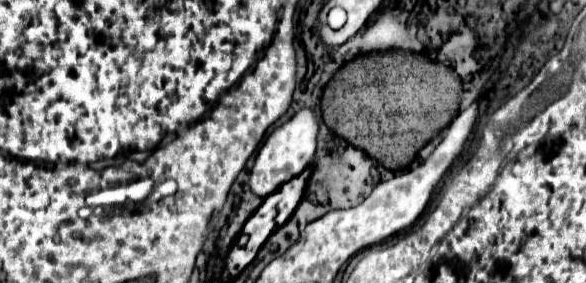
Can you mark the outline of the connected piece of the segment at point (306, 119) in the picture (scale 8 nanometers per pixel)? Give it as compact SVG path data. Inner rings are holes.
M301 107L287 123L277 127L267 137L267 141L263 143L263 147L259 149L259 153L255 157L255 165L251 169L251 179L249 179L251 191L259 197L267 197L275 189L279 189L279 185L297 177L311 163L311 159L315 155L317 133L319 133L319 121L315 117L313 107Z

